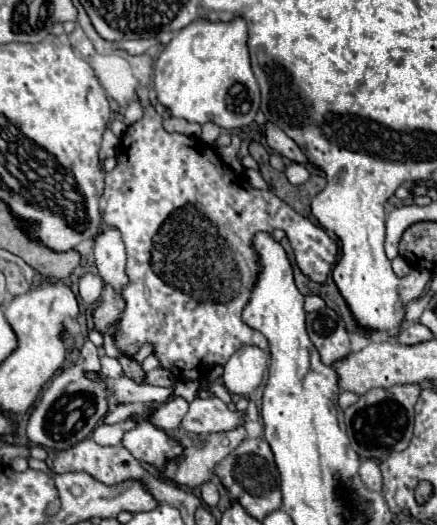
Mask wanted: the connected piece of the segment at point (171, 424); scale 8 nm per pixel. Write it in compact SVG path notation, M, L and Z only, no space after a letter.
M176 398L176 400L166 402L148 420L150 420L150 424L154 424L160 430L174 430L180 426L186 412L188 412L188 402L184 398Z

